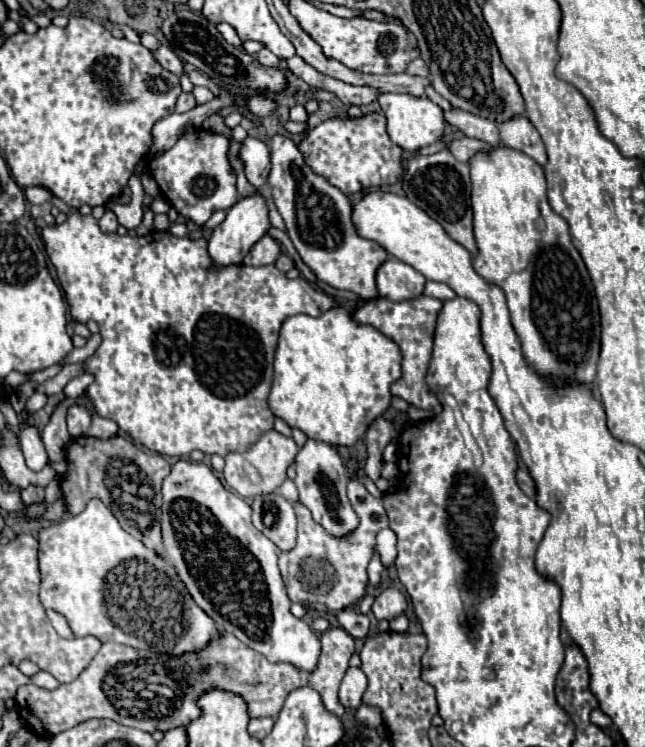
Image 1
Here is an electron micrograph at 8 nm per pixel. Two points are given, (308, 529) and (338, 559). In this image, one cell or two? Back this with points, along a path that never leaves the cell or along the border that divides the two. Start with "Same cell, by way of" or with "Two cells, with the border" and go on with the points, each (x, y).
Same cell, by way of (329, 543)

